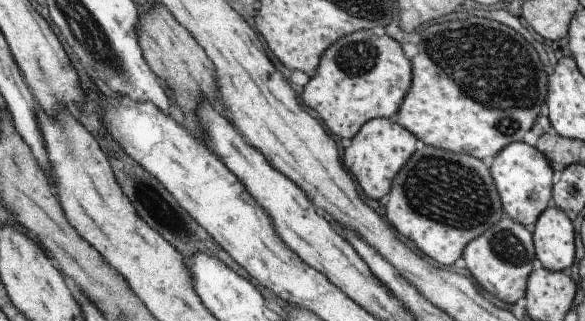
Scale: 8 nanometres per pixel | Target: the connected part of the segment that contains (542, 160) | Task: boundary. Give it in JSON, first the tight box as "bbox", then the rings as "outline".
{"bbox":[488,140,558,229],"outline":[[[524,140],[506,146],[488,164],[505,215],[531,229],[552,198],[553,183],[558,173],[536,147],[530,146]]]}

